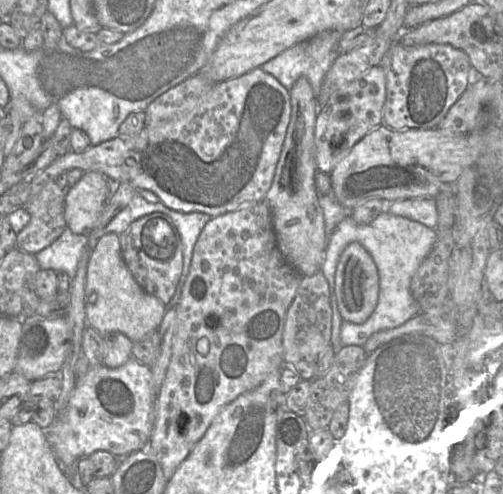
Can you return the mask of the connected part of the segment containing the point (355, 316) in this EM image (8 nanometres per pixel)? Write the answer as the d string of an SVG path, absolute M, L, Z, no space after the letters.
M358 242L350 243L341 254L335 273L335 295L342 319L355 325L366 323L377 307L379 290L379 275L372 257Z

